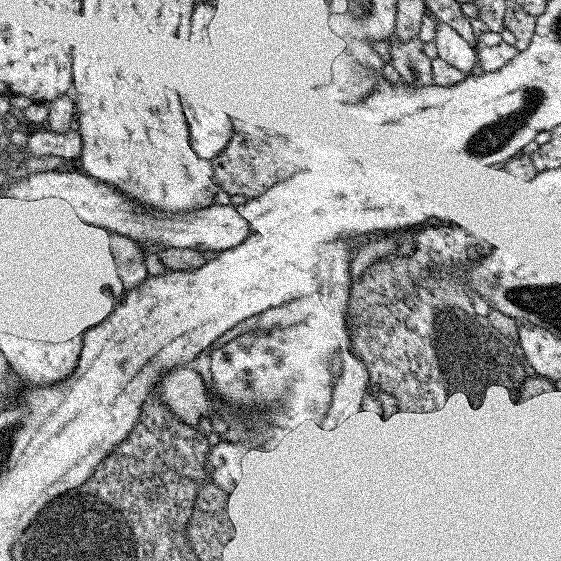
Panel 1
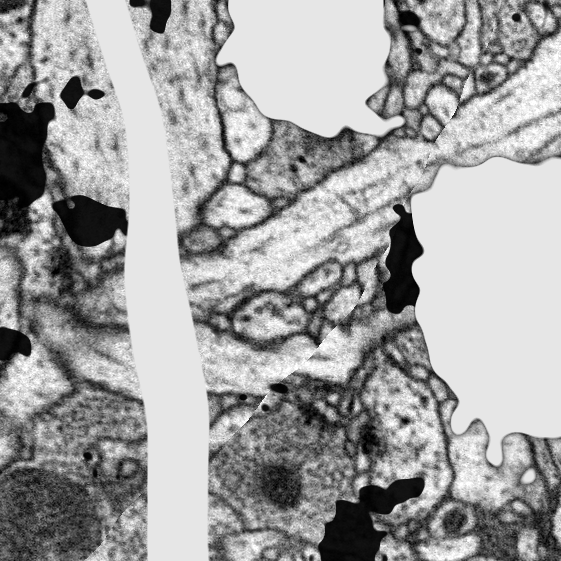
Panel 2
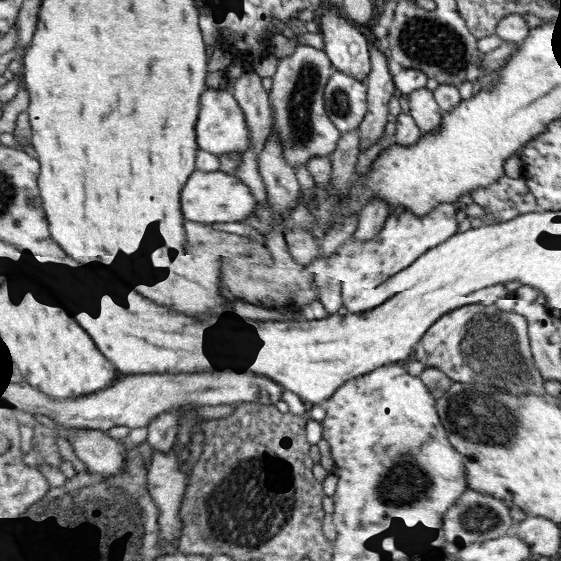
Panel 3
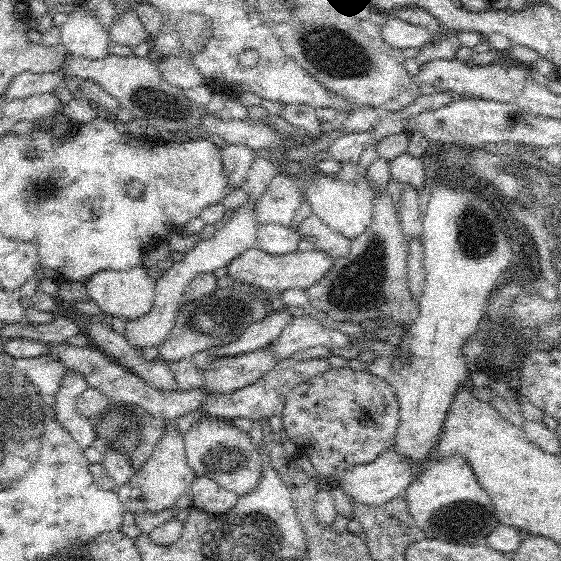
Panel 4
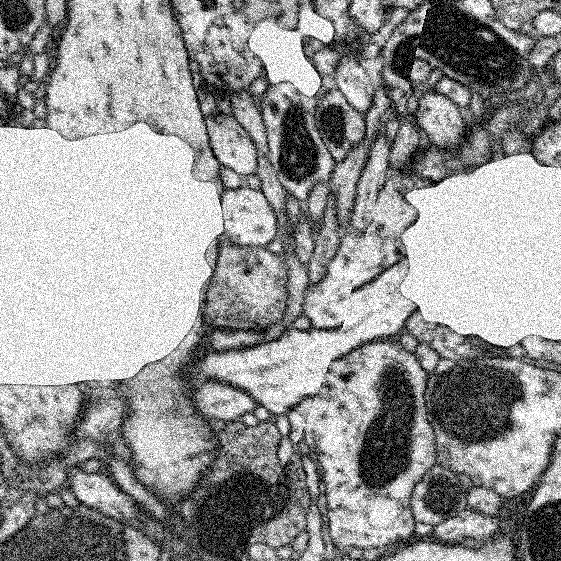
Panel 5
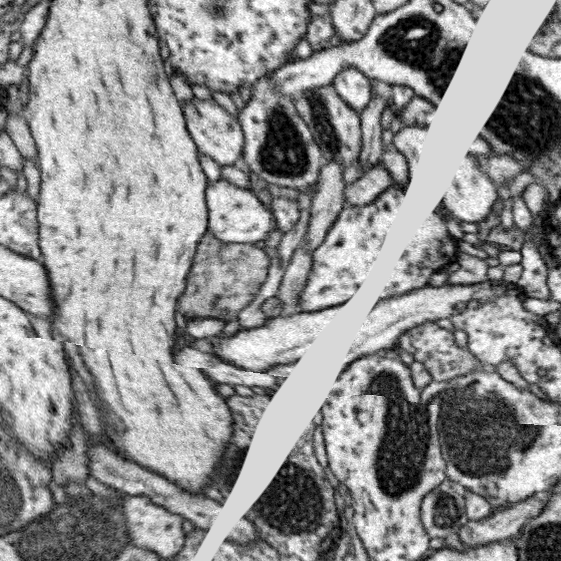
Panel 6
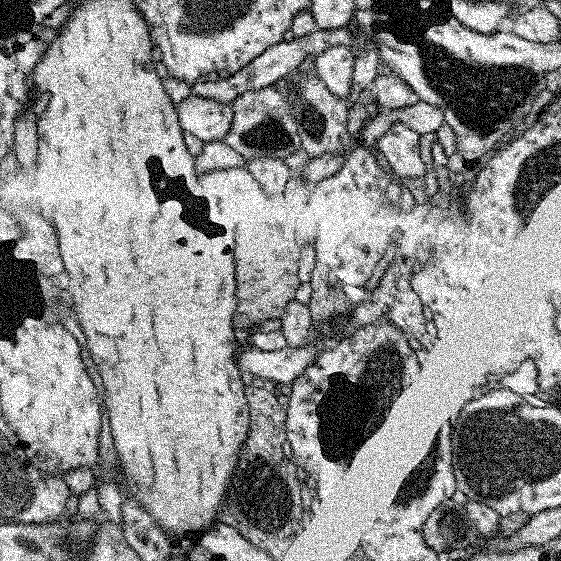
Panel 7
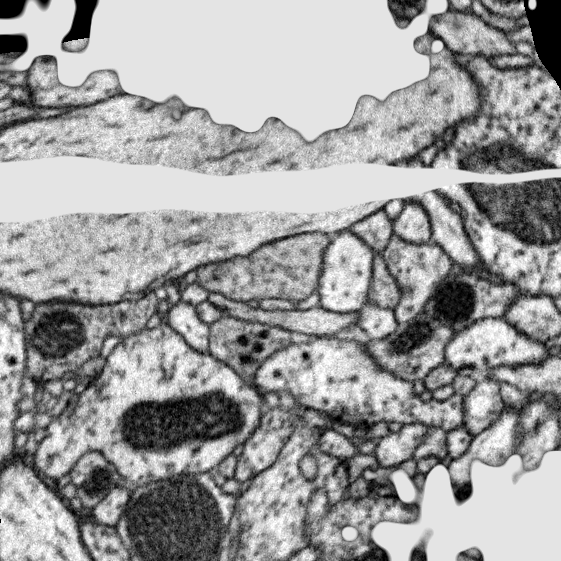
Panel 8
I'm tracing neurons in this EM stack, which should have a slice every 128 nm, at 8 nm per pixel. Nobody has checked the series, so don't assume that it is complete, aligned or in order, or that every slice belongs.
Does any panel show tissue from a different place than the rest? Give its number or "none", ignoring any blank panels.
4

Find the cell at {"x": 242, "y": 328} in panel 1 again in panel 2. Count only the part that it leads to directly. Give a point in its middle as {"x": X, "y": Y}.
{"x": 324, "y": 279}

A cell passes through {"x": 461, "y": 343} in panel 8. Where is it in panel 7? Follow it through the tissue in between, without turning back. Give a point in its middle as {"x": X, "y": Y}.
{"x": 337, "y": 67}

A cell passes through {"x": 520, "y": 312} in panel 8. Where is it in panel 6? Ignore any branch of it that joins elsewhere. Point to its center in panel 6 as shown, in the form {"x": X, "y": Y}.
{"x": 353, "y": 14}

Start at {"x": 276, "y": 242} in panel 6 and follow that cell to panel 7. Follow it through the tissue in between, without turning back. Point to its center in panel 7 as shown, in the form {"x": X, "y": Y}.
{"x": 298, "y": 320}

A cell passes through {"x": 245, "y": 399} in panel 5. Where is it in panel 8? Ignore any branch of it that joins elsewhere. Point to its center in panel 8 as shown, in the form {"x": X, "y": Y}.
{"x": 182, "y": 318}

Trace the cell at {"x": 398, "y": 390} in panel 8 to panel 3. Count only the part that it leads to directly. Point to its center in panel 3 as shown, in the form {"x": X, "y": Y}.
{"x": 357, "y": 270}

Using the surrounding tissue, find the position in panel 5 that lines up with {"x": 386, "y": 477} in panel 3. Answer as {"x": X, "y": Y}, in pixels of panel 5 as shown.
{"x": 369, "y": 463}

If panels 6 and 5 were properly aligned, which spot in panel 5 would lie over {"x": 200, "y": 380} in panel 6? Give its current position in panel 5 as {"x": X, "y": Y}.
{"x": 210, "y": 406}

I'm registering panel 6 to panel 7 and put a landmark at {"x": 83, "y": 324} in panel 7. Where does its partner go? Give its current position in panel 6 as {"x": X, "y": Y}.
{"x": 36, "y": 306}

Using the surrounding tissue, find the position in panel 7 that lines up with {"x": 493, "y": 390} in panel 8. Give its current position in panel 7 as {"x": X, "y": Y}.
{"x": 380, "y": 75}

